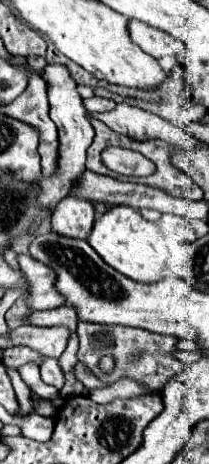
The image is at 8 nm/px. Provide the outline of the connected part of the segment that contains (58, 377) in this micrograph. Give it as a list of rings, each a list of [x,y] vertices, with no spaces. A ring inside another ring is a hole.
[[[44,358],[42,366],[40,366],[40,374],[42,374],[42,380],[46,384],[62,390],[62,386],[64,386],[64,374],[62,374],[56,358]]]

